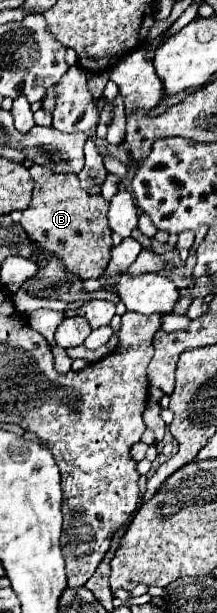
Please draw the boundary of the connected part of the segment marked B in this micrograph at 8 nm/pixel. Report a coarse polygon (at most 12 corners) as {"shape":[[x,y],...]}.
{"shape":[[31,169],[21,227],[79,279],[111,259],[109,203]]}

